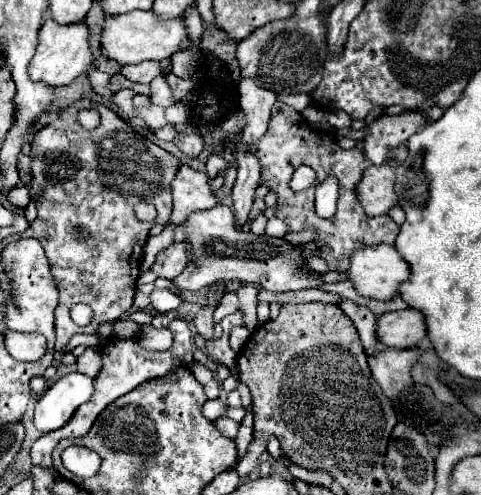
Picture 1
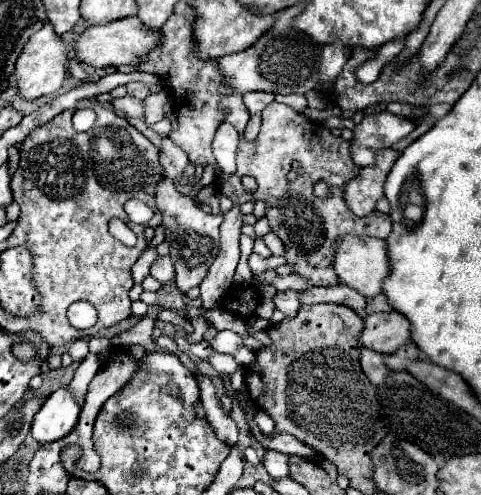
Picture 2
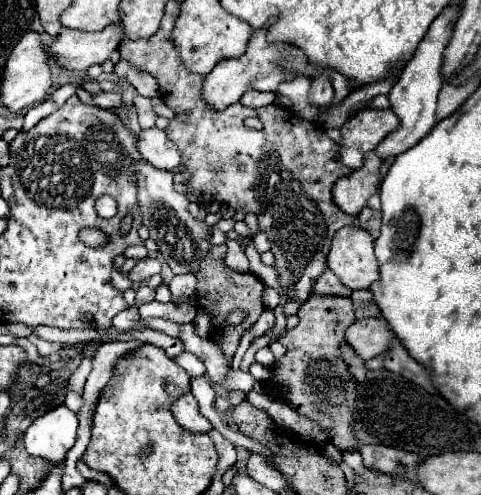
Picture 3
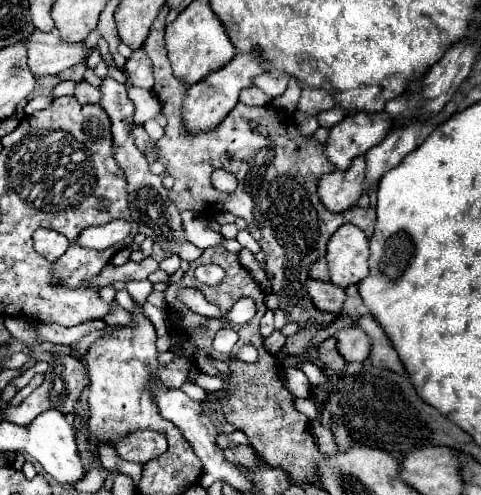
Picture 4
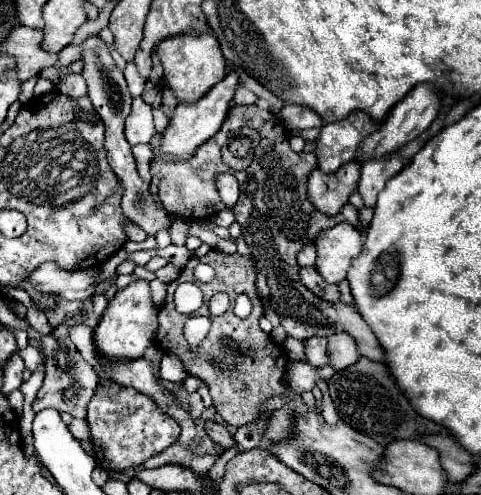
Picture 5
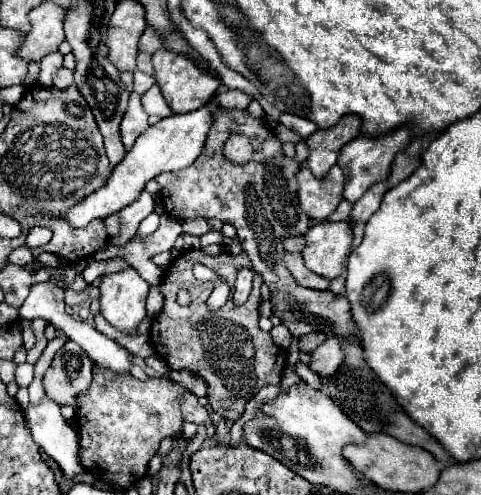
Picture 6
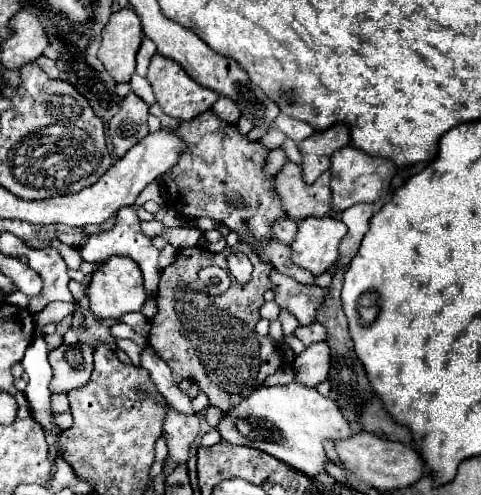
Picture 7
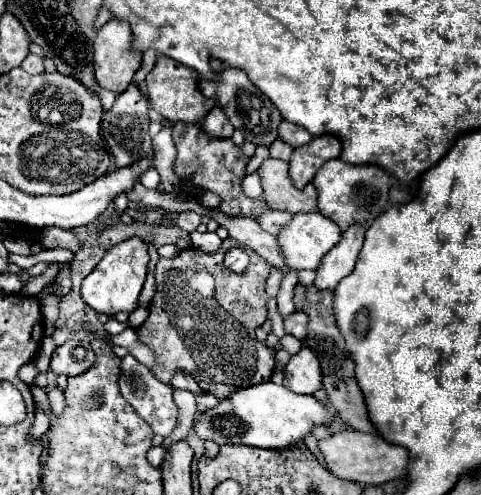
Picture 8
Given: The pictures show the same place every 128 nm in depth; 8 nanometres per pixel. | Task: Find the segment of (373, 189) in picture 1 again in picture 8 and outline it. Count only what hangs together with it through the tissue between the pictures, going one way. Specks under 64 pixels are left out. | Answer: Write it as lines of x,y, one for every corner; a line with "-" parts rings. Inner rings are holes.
266,158
260,166
264,200
272,210
284,210
290,214
312,212
318,208
318,190
310,182
304,190
298,190
288,174
288,162

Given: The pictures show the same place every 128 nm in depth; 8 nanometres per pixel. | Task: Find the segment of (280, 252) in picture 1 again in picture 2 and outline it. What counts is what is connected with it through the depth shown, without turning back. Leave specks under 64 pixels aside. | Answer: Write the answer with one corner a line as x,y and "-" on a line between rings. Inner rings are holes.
164,178
162,184
158,184
156,190
158,190
156,192
158,208
164,214
162,226
166,228
166,240
174,246
170,256
172,256
174,268
176,268
176,286
178,286
180,292
188,292
190,288
200,286
200,282
206,278
206,274
210,270
210,264
218,256
220,224
224,220
224,214
222,212
212,214
212,212
200,210
194,202
197,192
182,194
168,178

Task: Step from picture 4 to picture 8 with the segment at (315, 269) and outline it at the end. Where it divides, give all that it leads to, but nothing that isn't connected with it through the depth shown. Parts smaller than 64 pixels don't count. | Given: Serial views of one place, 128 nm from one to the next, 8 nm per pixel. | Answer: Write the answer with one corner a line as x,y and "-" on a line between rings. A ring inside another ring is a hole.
270,210
270,212
266,212
264,216
260,216
258,224
260,224
266,232
270,232
272,236
278,236
280,230
282,230
290,220
292,220
292,216
290,216
288,212
276,212
276,210

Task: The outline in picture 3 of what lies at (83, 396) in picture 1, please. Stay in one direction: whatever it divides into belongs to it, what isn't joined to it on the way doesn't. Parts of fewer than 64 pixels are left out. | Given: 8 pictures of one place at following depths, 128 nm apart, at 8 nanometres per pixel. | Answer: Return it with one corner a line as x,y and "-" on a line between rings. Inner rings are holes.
62,404
36,418
22,440
28,454
46,458
48,462
60,462
74,446
76,430
78,416

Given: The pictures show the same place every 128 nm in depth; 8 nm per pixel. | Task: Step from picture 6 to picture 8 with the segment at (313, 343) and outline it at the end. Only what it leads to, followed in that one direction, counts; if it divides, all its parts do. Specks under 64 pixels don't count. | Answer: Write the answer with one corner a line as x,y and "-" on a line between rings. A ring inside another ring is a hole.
294,312
284,320
284,328
288,334
296,336
298,340
304,340
308,334
308,316
304,312

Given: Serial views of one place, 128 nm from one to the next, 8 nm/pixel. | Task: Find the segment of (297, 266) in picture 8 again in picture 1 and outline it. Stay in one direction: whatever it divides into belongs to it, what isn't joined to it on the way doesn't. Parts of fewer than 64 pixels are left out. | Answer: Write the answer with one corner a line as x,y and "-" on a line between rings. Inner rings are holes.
378,244
356,250
348,274
362,296
392,300
394,296
400,296
400,286
410,276
410,264
394,246

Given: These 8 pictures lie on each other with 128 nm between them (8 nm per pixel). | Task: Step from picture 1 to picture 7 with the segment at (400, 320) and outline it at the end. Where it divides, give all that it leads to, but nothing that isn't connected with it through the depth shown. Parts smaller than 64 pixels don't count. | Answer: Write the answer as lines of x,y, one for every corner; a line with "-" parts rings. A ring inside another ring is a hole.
316,342
308,346
300,356
294,360
294,370
296,370
296,380
308,386
316,386
328,378
330,372
330,344

